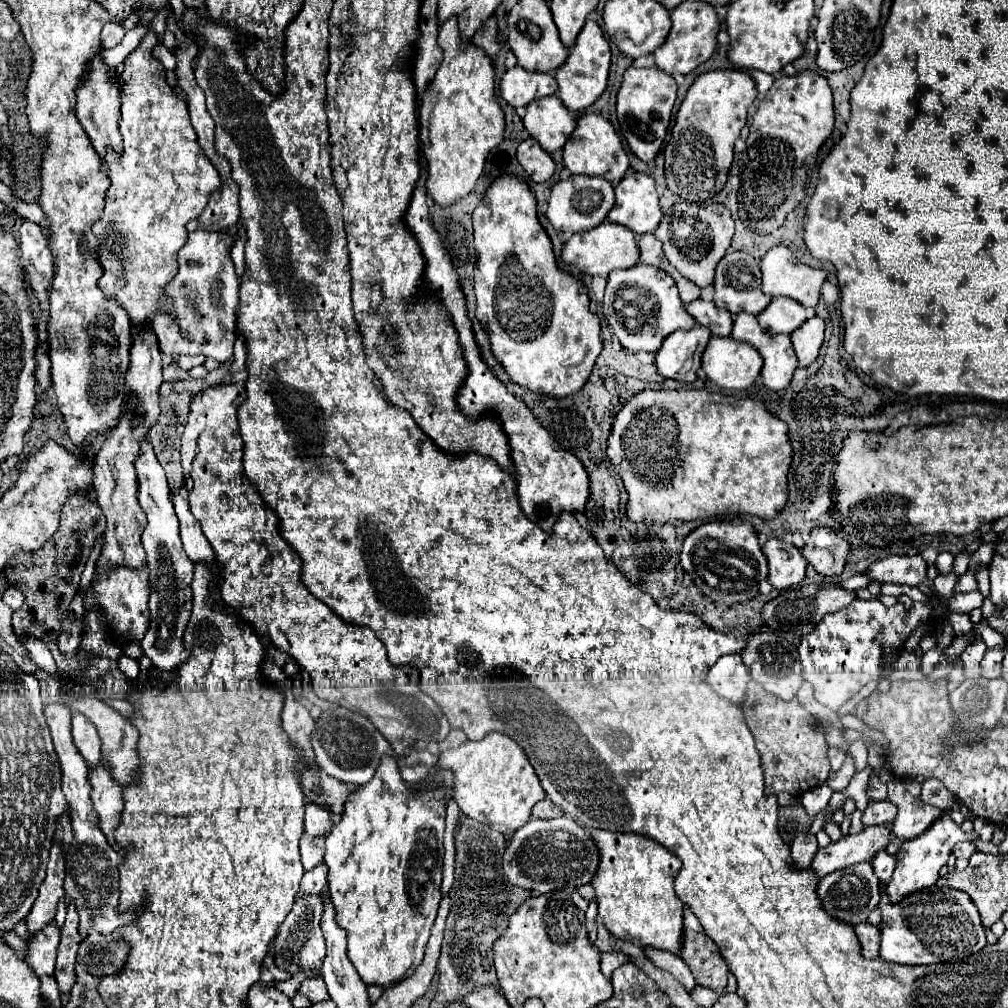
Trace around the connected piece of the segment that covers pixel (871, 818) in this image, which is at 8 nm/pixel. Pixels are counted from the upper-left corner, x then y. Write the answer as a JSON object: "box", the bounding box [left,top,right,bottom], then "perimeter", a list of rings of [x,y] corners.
{"box":[863,800,897,826],"perimeter":[[[889,800],[881,802],[869,802],[867,810],[863,814],[863,824],[865,826],[875,826],[875,824],[889,824],[897,816],[897,806]]]}

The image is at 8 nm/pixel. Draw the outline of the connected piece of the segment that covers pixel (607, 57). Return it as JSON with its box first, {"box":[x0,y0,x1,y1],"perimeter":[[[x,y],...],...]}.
{"box":[555,20,611,112],"perimeter":[[[587,20],[581,34],[577,36],[575,46],[569,52],[567,62],[559,70],[555,70],[555,80],[559,84],[557,96],[563,100],[565,108],[579,112],[591,106],[607,88],[609,66],[611,66],[611,48],[603,36],[603,30],[595,20]]]}

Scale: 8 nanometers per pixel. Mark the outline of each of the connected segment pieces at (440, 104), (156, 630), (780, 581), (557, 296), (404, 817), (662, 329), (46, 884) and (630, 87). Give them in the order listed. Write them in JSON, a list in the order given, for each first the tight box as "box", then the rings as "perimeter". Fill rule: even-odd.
[{"box":[421,18,505,206],"perimeter":[[[449,18],[439,28],[439,48],[443,50],[443,60],[427,86],[425,96],[421,98],[421,154],[427,162],[427,192],[439,206],[449,206],[461,198],[465,198],[477,178],[483,172],[483,164],[487,154],[503,142],[505,132],[505,114],[495,96],[495,68],[493,60],[485,54],[483,48],[477,48],[469,40],[461,40],[457,18]]]},{"box":[137,440,193,670],"perimeter":[[[145,440],[141,446],[141,458],[137,460],[137,476],[139,476],[139,504],[147,514],[147,526],[141,534],[143,548],[147,552],[147,568],[151,580],[151,624],[141,640],[141,648],[145,656],[159,670],[175,670],[181,662],[189,658],[189,648],[183,644],[183,632],[187,628],[187,620],[191,616],[191,580],[193,580],[193,562],[185,558],[185,550],[179,538],[179,520],[173,510],[171,492],[165,480],[165,472],[153,454],[153,446]]]},{"box":[763,538,807,590],"perimeter":[[[771,538],[763,544],[763,554],[769,562],[769,584],[777,590],[797,586],[805,578],[807,562],[795,546],[787,546],[783,540]]]},{"box":[475,174,603,398],"perimeter":[[[503,174],[487,188],[481,200],[481,236],[477,236],[475,248],[475,318],[485,330],[489,330],[491,350],[503,364],[509,378],[533,392],[555,398],[565,398],[579,392],[603,348],[601,324],[599,318],[589,310],[587,286],[557,266],[553,244],[537,220],[537,200],[523,178]]]},{"box":[325,756,445,988],"perimeter":[[[389,756],[381,758],[381,764],[377,768],[377,774],[373,776],[371,782],[367,782],[365,786],[357,786],[353,790],[353,794],[349,796],[349,802],[345,804],[345,812],[341,816],[341,822],[337,826],[333,826],[333,830],[327,834],[325,838],[325,864],[329,866],[329,874],[327,874],[327,888],[329,888],[329,898],[331,904],[335,908],[335,922],[347,932],[347,958],[351,960],[351,964],[355,966],[355,970],[359,972],[361,980],[371,986],[383,986],[383,988],[391,988],[395,984],[399,984],[403,978],[411,976],[415,972],[415,968],[421,964],[423,960],[423,952],[425,952],[425,944],[429,940],[429,932],[431,926],[435,922],[437,916],[437,908],[441,902],[441,880],[443,880],[443,832],[445,832],[445,798],[441,794],[441,790],[435,790],[435,794],[431,794],[429,790],[423,792],[415,792],[411,788],[405,786],[405,782],[401,782],[401,774],[397,770],[397,762],[389,760]]]},{"box":[603,264,695,352],"perimeter":[[[635,264],[633,268],[627,268],[627,270],[613,270],[609,274],[609,282],[607,282],[605,298],[603,298],[603,316],[607,324],[611,326],[611,330],[615,332],[615,336],[619,338],[619,342],[623,344],[623,348],[631,352],[639,352],[639,350],[657,352],[669,334],[673,334],[675,330],[691,330],[695,326],[695,320],[685,310],[679,298],[675,280],[665,270],[655,268],[655,266],[645,266],[645,264]],[[623,286],[637,288],[641,294],[649,294],[651,300],[639,306],[637,310],[627,310],[627,308],[615,310],[617,290]],[[653,304],[657,304],[657,310],[649,310]]]},{"box":[27,844,65,936],"perimeter":[[[59,844],[51,846],[49,854],[49,866],[47,876],[39,888],[39,896],[27,916],[27,932],[35,936],[39,930],[43,930],[57,912],[57,904],[63,898],[63,878],[65,878],[65,862],[63,862],[63,850]]]},{"box":[617,68,677,162],"perimeter":[[[627,68],[623,74],[623,84],[617,94],[617,118],[621,134],[627,138],[631,152],[643,162],[651,162],[663,146],[667,136],[671,110],[677,98],[677,82],[671,74],[659,68]]]}]

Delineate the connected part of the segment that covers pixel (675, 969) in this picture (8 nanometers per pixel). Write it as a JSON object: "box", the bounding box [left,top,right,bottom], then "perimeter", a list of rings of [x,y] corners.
{"box":[645,948,697,992],"perimeter":[[[653,948],[645,950],[645,954],[649,956],[649,960],[653,960],[653,964],[655,964],[657,968],[671,972],[671,974],[673,974],[673,976],[675,976],[675,978],[685,986],[685,990],[687,990],[687,992],[691,992],[691,990],[697,986],[697,984],[695,984],[693,974],[691,974],[691,970],[687,968],[687,964],[685,964],[679,956],[671,954],[671,952],[653,950]]]}

